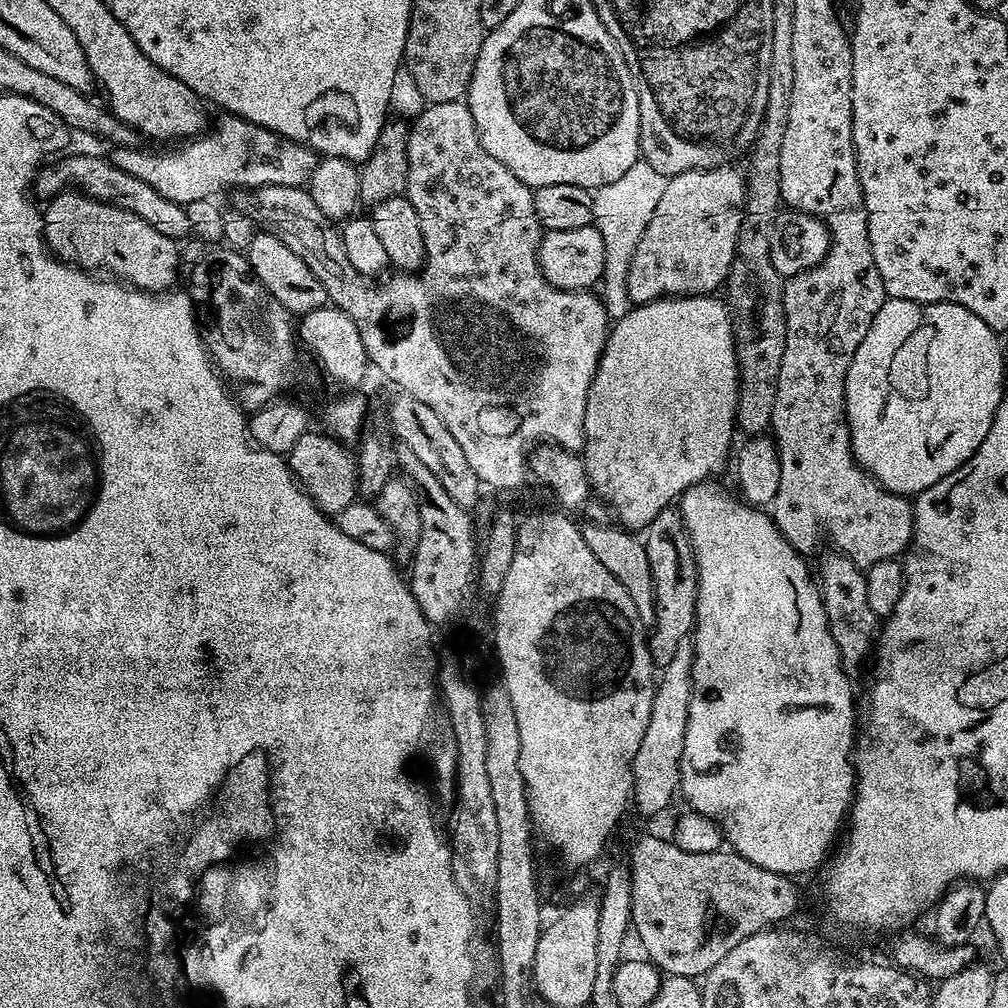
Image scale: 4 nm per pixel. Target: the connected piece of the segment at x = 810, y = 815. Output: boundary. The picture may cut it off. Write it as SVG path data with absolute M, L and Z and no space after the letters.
M716 482L690 486L680 495L678 501L680 518L684 521L684 531L688 534L692 551L696 553L698 570L696 622L690 636L696 657L692 667L690 718L686 718L686 746L684 761L680 767L679 795L688 799L687 807L693 813L705 816L719 825L723 839L730 845L731 851L754 862L754 866L762 866L762 870L797 878L796 876L804 876L807 872L814 871L816 867L819 869L829 859L845 827L846 817L856 794L856 766L853 756L858 735L858 704L856 708L855 702L852 701L849 673L840 660L838 646L834 646L834 638L826 622L826 610L822 606L820 589L813 573L812 576L808 573L808 564L804 561L807 559L796 552L790 542L786 542L786 538L777 530L776 523L767 511L745 504L739 495L731 496L726 489L712 483Z

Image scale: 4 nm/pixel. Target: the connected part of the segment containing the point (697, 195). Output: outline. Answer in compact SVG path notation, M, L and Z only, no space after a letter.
M736 166L719 168L699 168L671 177L666 186L666 194L658 202L638 246L628 271L628 296L633 305L649 304L666 296L706 296L715 293L716 287L723 285L734 262L736 243L740 227L744 221L744 197L746 176Z

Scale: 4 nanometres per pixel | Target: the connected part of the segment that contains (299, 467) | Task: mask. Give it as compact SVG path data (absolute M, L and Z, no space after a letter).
M309 430L294 442L294 446L286 453L288 469L295 476L300 487L304 489L310 499L319 506L325 514L335 514L346 510L358 498L356 486L357 457L347 452L341 441L332 439L331 435L323 431Z

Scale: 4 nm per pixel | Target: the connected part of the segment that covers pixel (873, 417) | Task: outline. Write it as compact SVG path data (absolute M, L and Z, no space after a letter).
M885 299L878 310L870 330L866 330L866 338L862 338L862 346L854 350L854 358L850 362L850 370L846 370L846 386L844 387L844 412L848 415L848 429L852 439L852 454L856 463L864 471L871 474L879 482L880 487L890 490L899 496L915 497L922 490L934 486L946 474L958 470L982 446L986 434L990 434L990 426L994 422L994 414L1006 395L1004 388L1004 348L1000 345L1001 337L986 326L978 314L970 314L966 306L957 304L919 304L917 300Z

